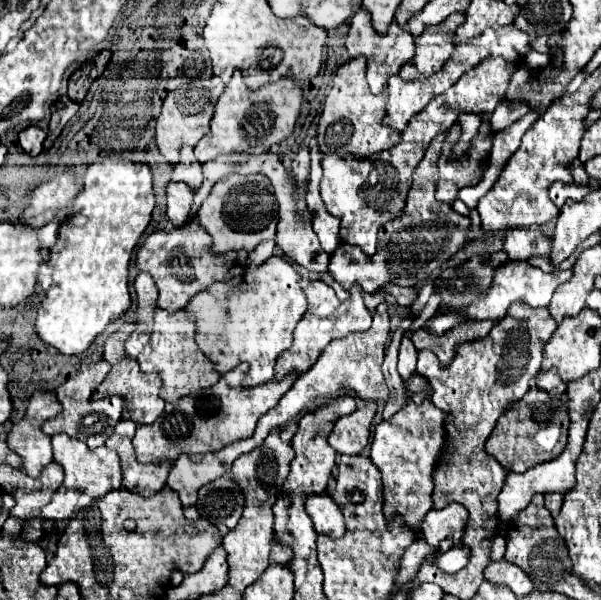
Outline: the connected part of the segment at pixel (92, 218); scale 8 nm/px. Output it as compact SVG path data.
M104 158L88 166L84 174L84 190L75 199L74 209L82 209L60 224L58 240L50 246L52 266L52 286L46 292L36 318L36 334L60 354L80 354L90 342L110 324L120 318L130 308L128 294L128 262L134 246L138 244L142 232L146 230L152 210L154 210L154 190L152 190L152 168L146 164L132 164L126 160Z

